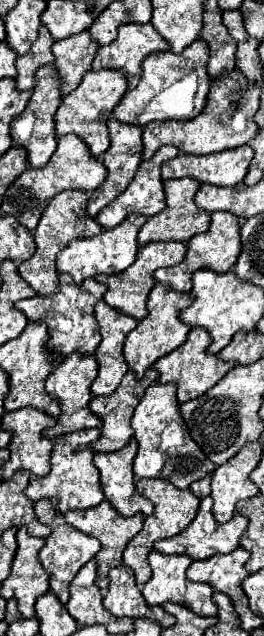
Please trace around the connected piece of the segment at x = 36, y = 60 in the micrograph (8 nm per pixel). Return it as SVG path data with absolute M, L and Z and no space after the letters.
M40 26L38 40L32 44L32 48L24 56L18 56L18 60L16 60L18 90L32 90L32 86L36 84L36 70L40 66L52 64L52 58L54 58L52 44L54 44L54 38L46 30L46 26Z

